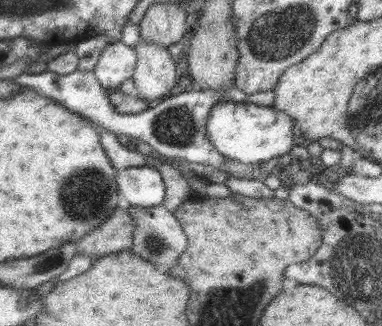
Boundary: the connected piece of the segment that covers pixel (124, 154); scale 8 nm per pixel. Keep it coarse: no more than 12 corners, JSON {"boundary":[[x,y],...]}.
{"boundary":[[99,130],[101,147],[113,169],[147,167],[147,155],[129,150],[115,134]]}

